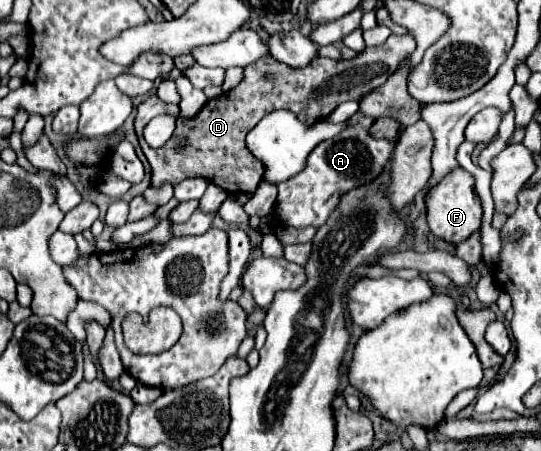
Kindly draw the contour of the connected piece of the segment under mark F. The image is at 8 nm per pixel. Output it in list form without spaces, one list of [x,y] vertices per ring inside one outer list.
[[[454,168],[454,172],[450,172],[450,176],[446,176],[446,180],[442,180],[442,184],[438,184],[438,188],[434,188],[434,192],[424,198],[424,202],[428,226],[432,234],[444,242],[458,244],[480,228],[482,204],[474,188],[474,176],[464,168]]]

